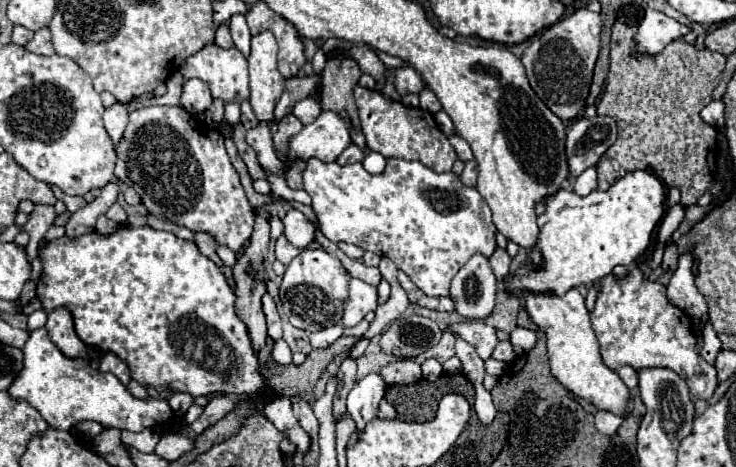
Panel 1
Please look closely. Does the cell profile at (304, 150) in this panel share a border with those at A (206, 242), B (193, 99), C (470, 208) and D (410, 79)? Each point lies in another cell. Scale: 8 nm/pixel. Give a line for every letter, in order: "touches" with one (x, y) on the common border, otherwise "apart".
A: apart
B: apart
C: touches (320, 160)
D: apart

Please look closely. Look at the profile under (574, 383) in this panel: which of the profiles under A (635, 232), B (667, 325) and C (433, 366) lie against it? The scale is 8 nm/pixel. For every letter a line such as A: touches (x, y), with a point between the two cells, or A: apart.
A: touches (551, 293)
B: touches (599, 344)
C: apart

